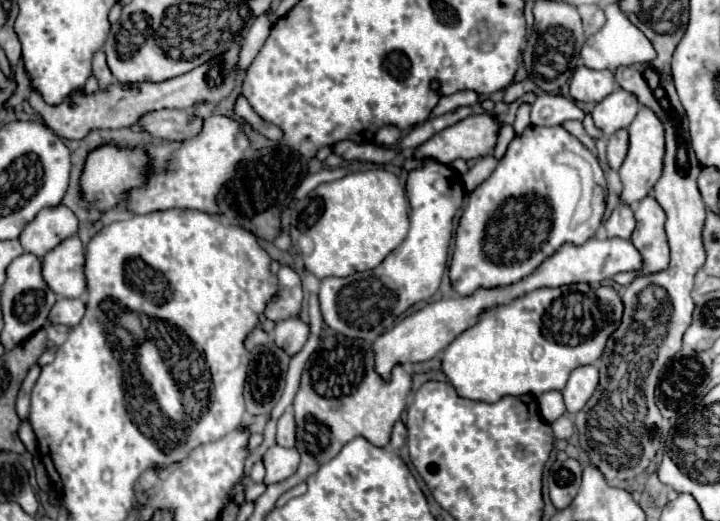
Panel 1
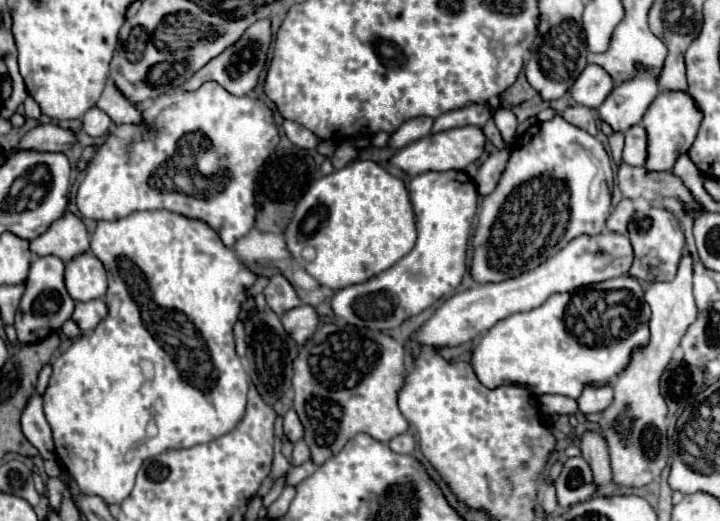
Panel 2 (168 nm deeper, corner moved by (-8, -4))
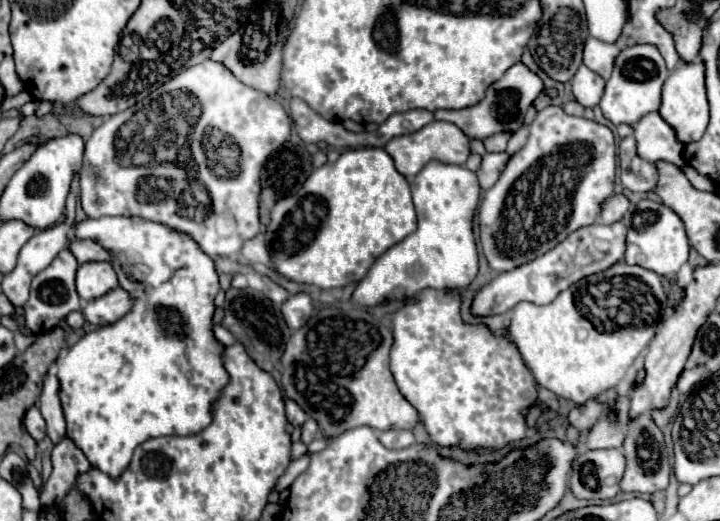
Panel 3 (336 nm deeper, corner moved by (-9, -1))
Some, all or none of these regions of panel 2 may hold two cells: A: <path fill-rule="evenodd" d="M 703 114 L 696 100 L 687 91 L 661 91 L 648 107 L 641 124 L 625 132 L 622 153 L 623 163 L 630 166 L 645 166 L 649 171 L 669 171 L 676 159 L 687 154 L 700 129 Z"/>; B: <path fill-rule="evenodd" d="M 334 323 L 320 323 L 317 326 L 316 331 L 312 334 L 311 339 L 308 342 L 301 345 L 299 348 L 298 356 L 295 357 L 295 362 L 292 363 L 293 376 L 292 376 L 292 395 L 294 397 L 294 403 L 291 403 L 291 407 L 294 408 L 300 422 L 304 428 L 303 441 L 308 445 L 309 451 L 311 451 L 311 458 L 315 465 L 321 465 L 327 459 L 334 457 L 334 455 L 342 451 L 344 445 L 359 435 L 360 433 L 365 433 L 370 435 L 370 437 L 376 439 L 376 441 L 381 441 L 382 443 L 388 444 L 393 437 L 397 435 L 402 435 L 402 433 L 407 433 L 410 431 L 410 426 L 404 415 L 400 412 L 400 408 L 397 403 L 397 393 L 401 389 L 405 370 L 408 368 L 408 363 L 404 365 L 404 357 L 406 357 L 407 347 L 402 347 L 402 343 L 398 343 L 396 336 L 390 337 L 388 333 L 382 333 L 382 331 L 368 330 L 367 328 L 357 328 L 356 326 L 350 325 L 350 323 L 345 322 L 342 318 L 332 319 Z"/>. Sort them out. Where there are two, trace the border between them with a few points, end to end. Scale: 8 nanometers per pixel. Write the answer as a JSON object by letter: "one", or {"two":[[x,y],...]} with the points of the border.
{"A":{"two":[[642,124],[647,137],[645,165]]},"B":"one"}

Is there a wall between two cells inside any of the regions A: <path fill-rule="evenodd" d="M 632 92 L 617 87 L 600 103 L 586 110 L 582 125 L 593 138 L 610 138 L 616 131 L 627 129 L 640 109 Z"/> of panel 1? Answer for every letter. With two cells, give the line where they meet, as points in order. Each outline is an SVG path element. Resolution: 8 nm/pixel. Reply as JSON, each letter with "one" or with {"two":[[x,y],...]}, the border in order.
{"A":{"two":[[590,110],[593,124],[604,136]]}}

